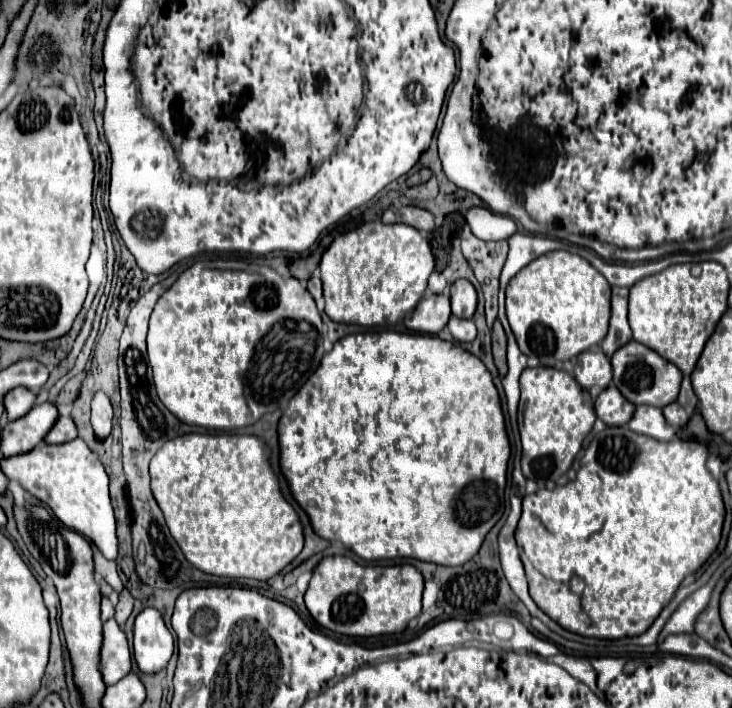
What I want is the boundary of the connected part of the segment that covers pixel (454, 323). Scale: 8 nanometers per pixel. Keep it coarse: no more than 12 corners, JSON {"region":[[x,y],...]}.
{"region":[[451,317],[447,323],[459,343],[471,343],[477,335],[471,319]]}

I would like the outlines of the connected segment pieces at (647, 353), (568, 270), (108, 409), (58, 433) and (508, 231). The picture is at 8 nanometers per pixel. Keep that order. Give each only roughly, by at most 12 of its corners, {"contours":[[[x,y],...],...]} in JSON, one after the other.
{"contours":[[[629,341],[611,359],[613,383],[633,405],[665,407],[681,371]],[[553,251],[507,285],[507,319],[533,365],[603,341],[611,285]],[[103,391],[91,399],[91,425],[99,439],[111,433],[113,407]],[[59,417],[45,435],[45,443],[57,445],[77,437],[71,417]],[[485,207],[465,219],[483,241],[509,239],[517,231],[511,217]]]}

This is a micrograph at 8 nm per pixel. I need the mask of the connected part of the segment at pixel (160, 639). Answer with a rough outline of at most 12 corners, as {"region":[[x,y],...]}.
{"region":[[157,609],[135,619],[135,661],[141,671],[165,669],[173,635]]}

